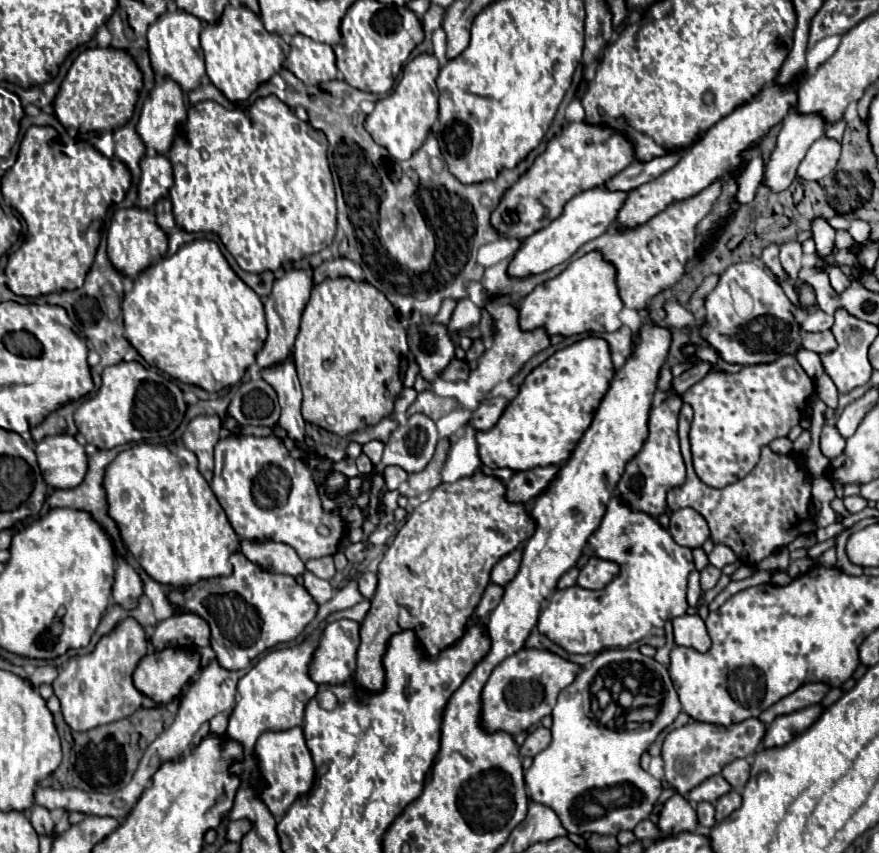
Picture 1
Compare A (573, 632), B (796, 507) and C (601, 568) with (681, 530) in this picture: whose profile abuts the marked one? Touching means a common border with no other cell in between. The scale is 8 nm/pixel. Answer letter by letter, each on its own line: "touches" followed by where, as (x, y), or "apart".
A: touches (676, 541)
B: touches (699, 513)
C: apart

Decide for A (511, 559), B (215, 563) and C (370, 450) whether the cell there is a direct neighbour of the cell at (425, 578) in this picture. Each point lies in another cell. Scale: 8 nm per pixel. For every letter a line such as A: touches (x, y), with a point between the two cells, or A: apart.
A: touches (501, 558)
B: apart
C: apart

